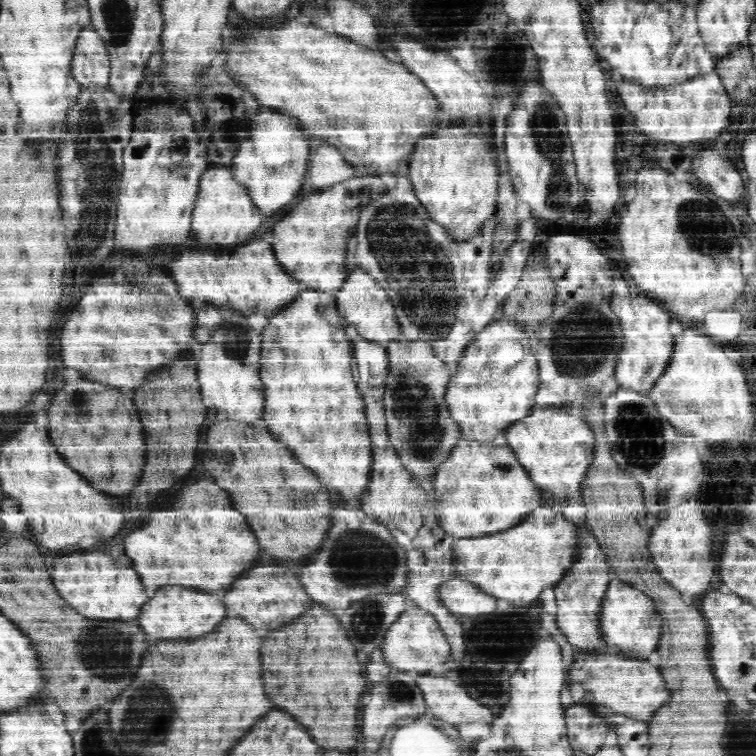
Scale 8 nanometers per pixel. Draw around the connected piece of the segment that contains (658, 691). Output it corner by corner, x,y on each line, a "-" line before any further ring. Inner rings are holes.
621,652
608,655
590,655
583,653
574,664
568,669
566,679
570,684
581,683
583,688
592,690
594,699
591,705
600,708
607,713
627,714
631,718
650,721
655,716
655,712
663,709
672,700
672,691
667,687
667,680
662,668
653,666
648,662
647,657
628,656

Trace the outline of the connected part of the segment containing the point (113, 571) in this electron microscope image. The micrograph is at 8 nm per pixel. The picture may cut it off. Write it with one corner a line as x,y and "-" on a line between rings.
122,546
108,552
64,556
56,562
52,578
64,600
89,618
132,620
140,616
144,604
150,600
144,592
140,574
134,570
132,560
124,554

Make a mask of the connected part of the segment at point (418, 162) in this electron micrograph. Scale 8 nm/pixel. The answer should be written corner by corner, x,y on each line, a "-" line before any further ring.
454,126
448,128
448,132
438,130
434,136
420,140
411,156
407,176
412,183
414,195
426,209
429,219
440,225
454,241
466,242
480,236
487,222
493,219
496,206
496,168
490,154
486,152
486,146
466,130

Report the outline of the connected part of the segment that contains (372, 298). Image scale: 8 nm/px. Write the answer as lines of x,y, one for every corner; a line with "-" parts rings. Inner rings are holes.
356,266
347,276
346,282
335,291
335,299
338,312
348,325
357,328
360,338
384,346
400,341
401,322
398,320
391,296
367,270

